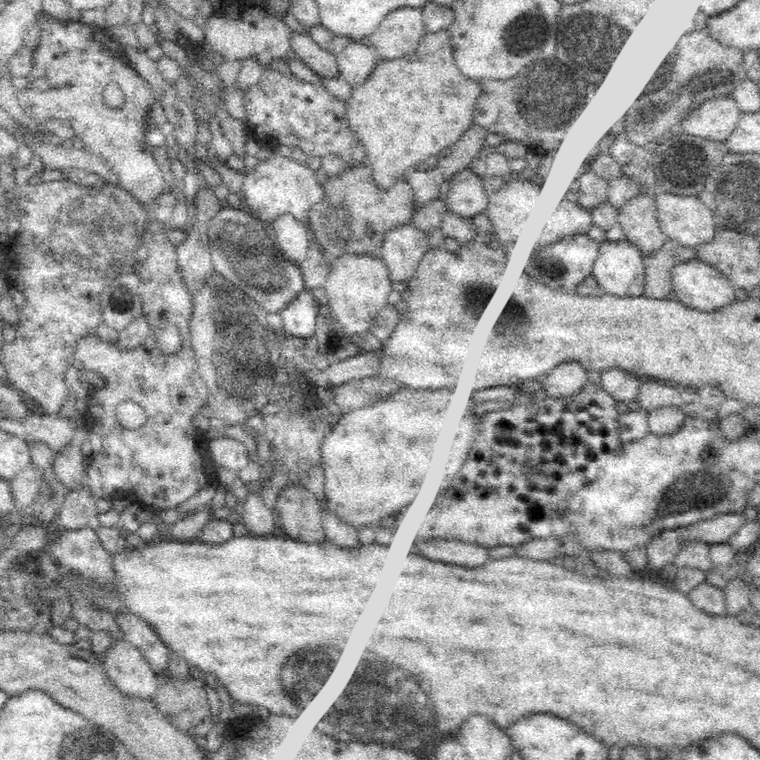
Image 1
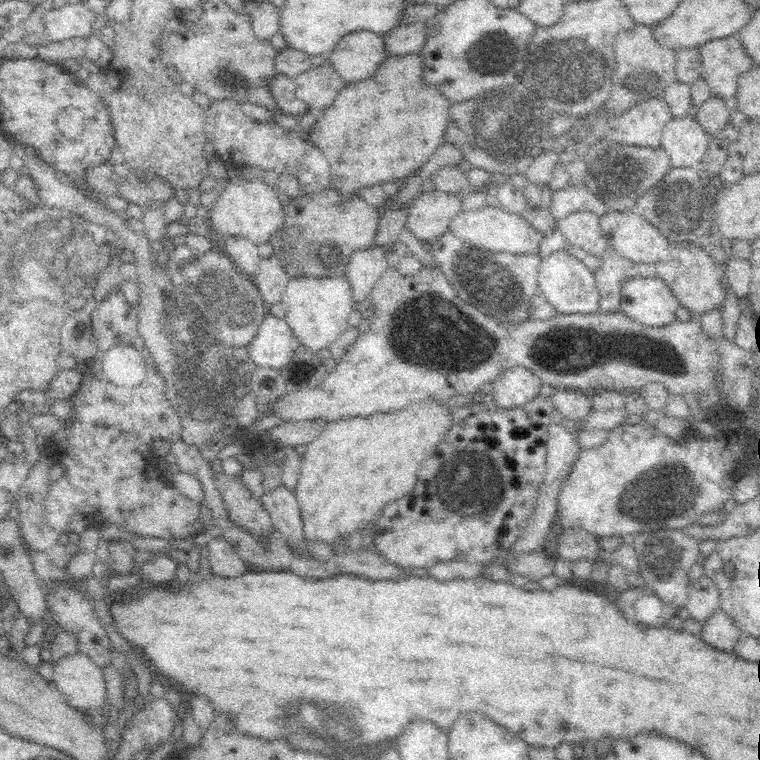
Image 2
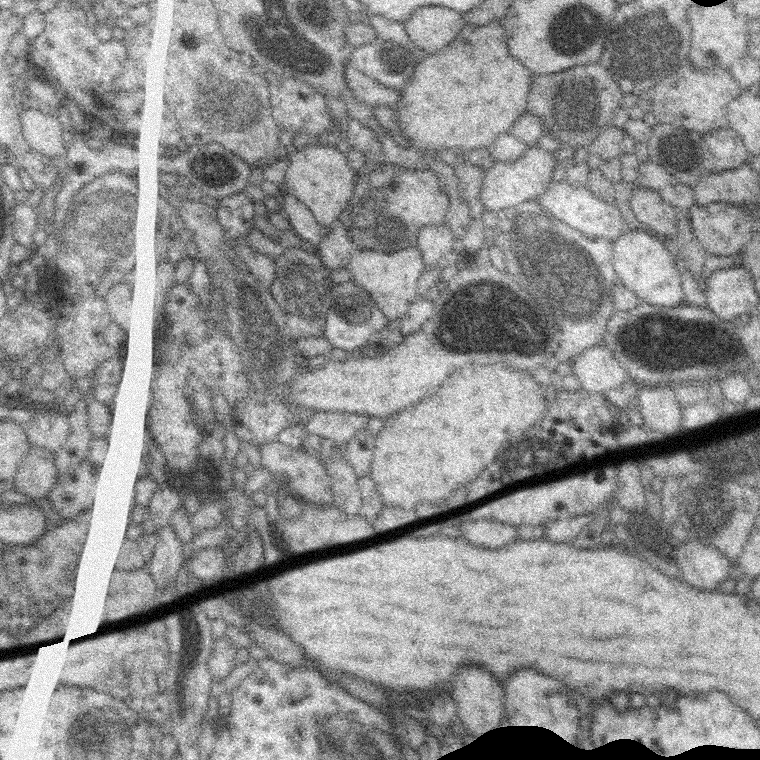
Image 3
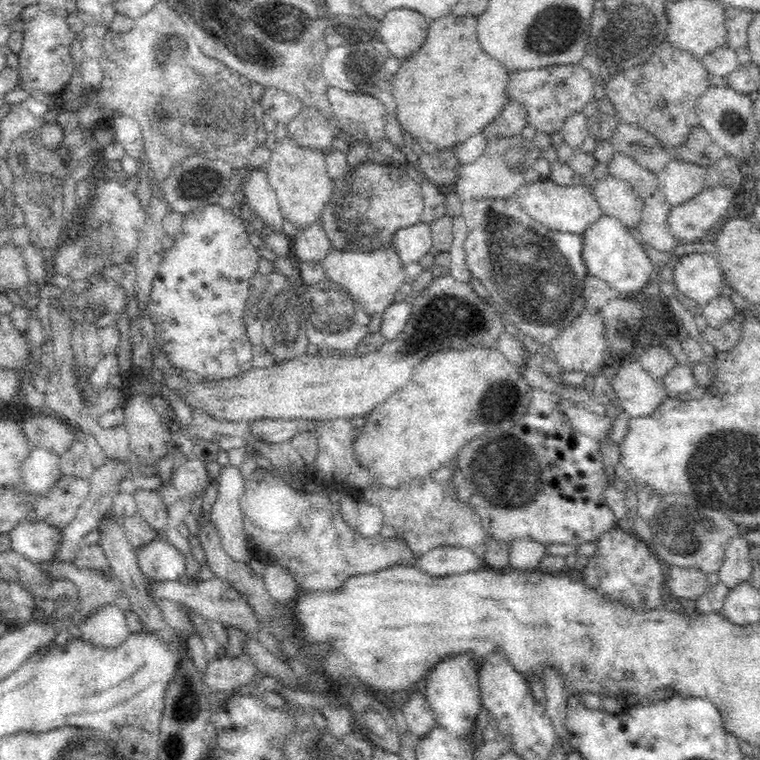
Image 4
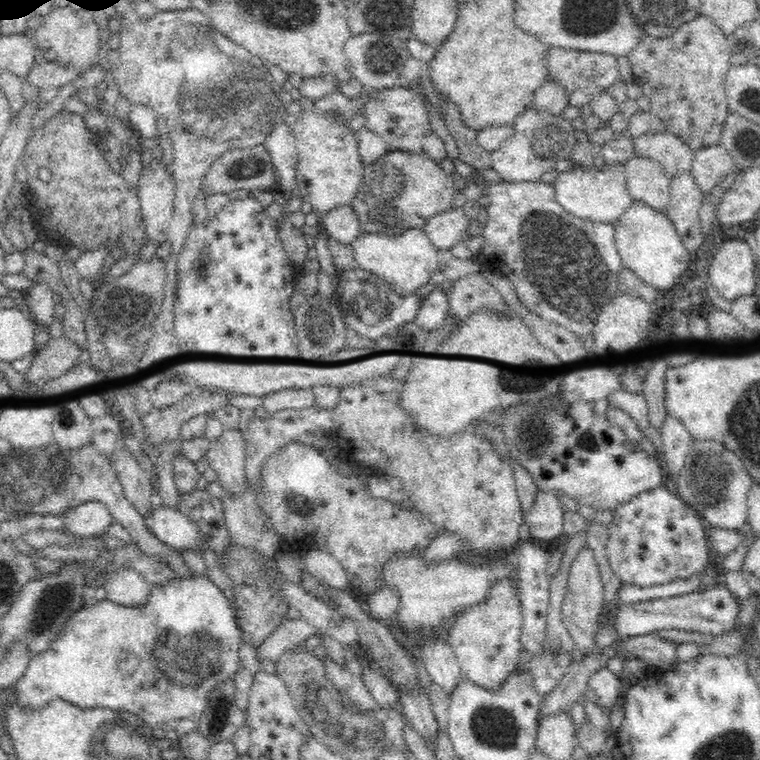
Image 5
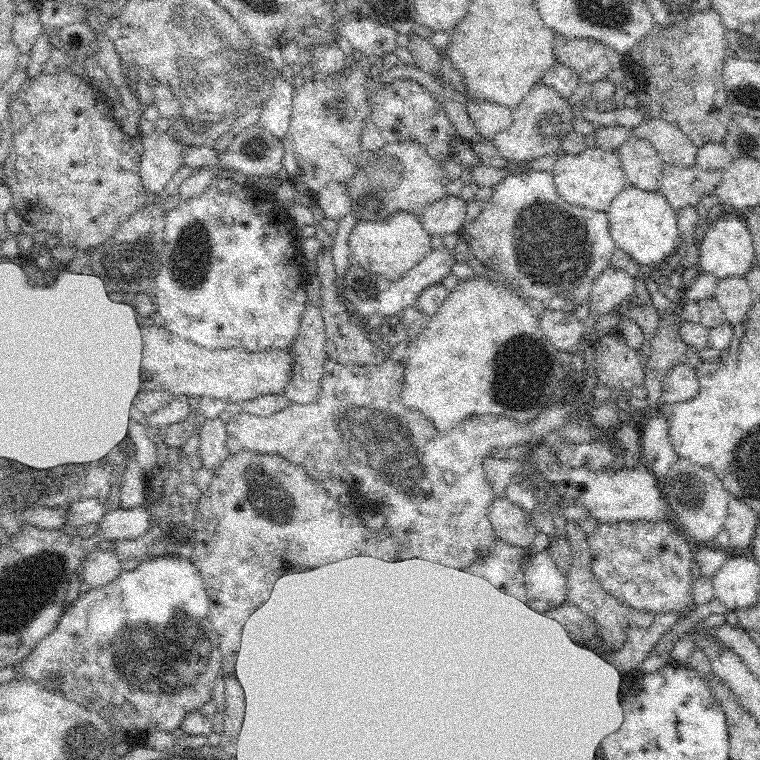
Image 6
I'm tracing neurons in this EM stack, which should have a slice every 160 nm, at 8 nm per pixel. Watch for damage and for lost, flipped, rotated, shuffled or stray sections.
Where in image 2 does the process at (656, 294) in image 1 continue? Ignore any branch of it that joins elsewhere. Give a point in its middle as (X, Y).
(616, 271)

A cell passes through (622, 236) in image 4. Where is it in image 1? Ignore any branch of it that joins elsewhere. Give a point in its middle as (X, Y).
(619, 267)

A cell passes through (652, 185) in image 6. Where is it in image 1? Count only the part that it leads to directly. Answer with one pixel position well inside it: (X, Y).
(639, 215)

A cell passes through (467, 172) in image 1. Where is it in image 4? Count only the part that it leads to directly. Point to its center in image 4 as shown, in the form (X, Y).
(500, 172)

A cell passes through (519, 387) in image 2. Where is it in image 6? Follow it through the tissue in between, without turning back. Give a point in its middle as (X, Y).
(614, 286)

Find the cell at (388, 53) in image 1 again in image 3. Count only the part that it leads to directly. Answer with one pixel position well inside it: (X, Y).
(433, 27)

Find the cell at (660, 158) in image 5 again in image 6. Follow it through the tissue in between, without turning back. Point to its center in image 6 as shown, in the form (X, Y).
(673, 146)

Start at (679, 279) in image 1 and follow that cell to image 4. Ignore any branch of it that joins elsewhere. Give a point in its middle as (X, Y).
(699, 277)

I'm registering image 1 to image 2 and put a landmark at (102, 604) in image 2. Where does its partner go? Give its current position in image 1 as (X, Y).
(143, 572)

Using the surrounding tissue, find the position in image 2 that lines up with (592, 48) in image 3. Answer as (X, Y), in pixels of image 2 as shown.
(526, 65)

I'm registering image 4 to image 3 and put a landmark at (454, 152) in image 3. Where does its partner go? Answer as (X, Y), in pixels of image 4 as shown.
(422, 159)

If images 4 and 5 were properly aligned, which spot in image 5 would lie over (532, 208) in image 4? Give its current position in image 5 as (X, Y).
(559, 202)

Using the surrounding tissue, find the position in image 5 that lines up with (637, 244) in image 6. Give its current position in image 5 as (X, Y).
(648, 254)

